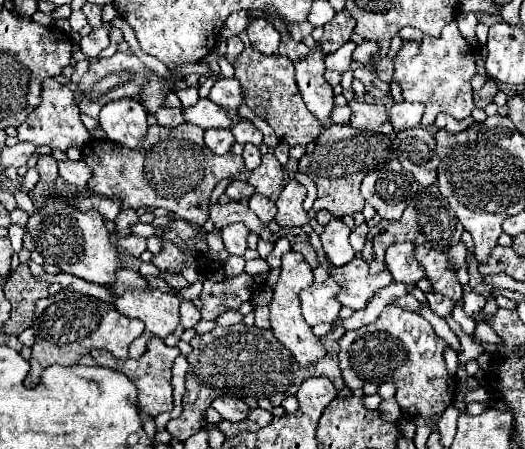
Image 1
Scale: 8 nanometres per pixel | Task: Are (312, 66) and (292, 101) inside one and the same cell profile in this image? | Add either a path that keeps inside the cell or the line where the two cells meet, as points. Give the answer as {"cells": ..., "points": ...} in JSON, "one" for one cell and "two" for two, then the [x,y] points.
{"cells":"two","points":[[294,63],[295,79],[299,93],[302,95],[307,109],[318,119],[319,125],[323,129]]}

